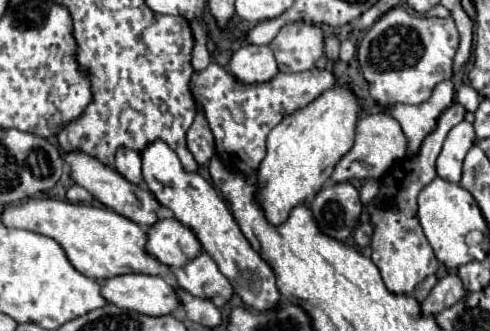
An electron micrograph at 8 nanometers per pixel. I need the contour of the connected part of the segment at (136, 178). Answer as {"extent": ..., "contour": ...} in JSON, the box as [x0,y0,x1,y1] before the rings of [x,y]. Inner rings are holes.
{"extent":[115,149,143,185],"contour":[[[119,149],[115,157],[115,169],[131,183],[139,185],[143,181],[141,175],[141,155],[131,149]]]}

